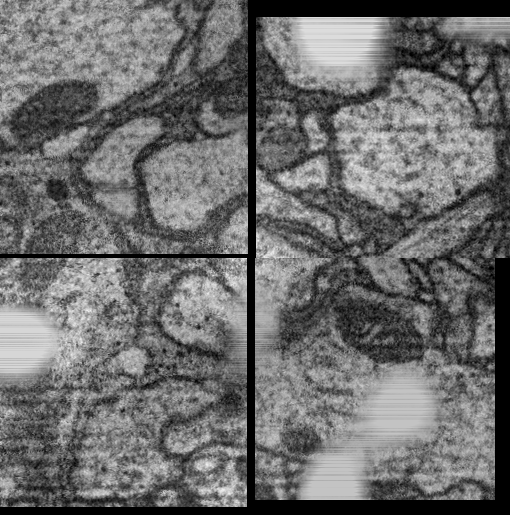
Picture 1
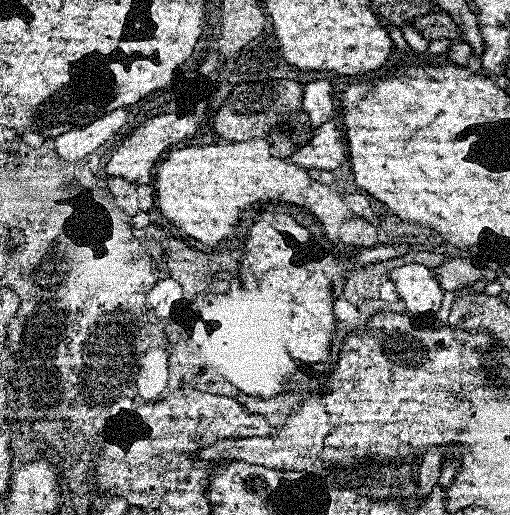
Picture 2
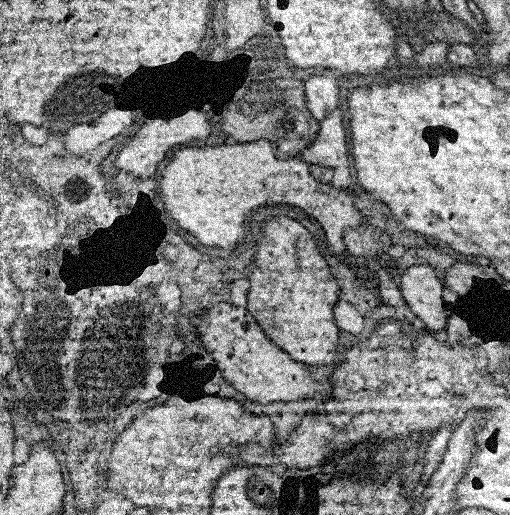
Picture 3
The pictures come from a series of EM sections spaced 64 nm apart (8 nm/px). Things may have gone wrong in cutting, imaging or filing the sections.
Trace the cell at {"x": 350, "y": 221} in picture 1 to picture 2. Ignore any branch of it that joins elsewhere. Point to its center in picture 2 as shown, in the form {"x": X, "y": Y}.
{"x": 357, "y": 231}

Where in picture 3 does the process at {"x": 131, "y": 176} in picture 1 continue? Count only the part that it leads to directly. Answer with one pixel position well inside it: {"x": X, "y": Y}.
{"x": 182, "y": 125}

